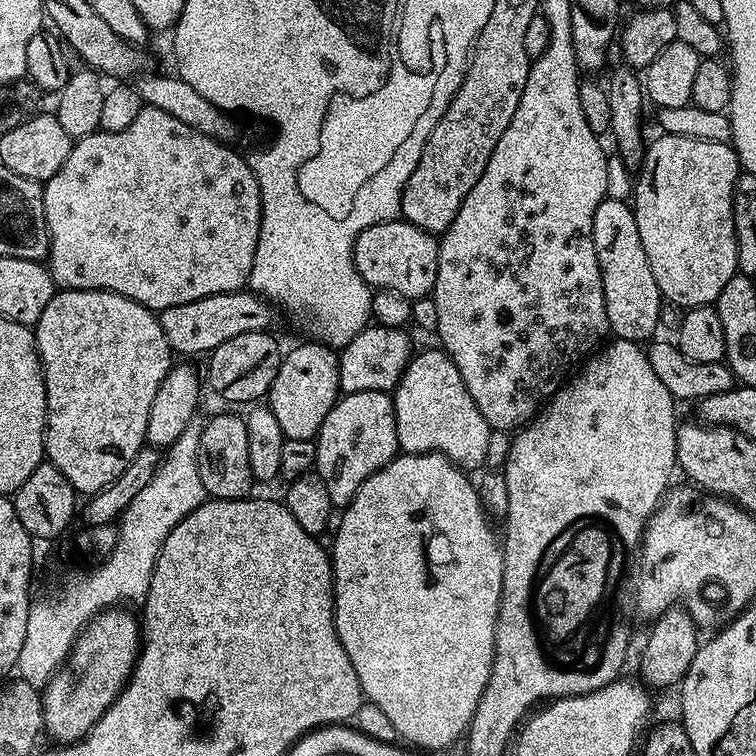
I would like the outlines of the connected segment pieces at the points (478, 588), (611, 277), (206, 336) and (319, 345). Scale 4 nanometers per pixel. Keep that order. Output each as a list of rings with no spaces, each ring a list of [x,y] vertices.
[[[410,452],[398,454],[386,466],[379,468],[354,494],[354,498],[339,513],[335,525],[336,537],[330,543],[334,606],[336,607],[336,633],[358,674],[360,691],[367,703],[378,706],[386,718],[394,722],[394,730],[401,741],[409,740],[420,748],[448,748],[468,731],[468,723],[478,710],[478,702],[488,685],[492,673],[492,660],[496,657],[496,623],[500,599],[504,593],[504,550],[501,537],[492,529],[493,521],[485,512],[477,492],[477,485],[468,481],[469,473],[457,468],[451,460],[437,452]]]
[[[605,198],[598,210],[594,210],[592,237],[594,254],[598,254],[602,274],[606,318],[611,335],[618,340],[651,341],[657,335],[656,327],[660,324],[662,297],[658,282],[654,282],[650,262],[646,262],[642,238],[638,238],[638,222],[632,213],[631,203],[628,200]]]
[[[241,290],[238,292],[227,292],[226,294],[214,294],[210,298],[198,298],[198,302],[186,302],[182,306],[170,306],[165,312],[159,313],[160,325],[162,326],[162,334],[166,338],[166,342],[172,347],[173,353],[182,355],[184,358],[192,358],[188,356],[200,356],[205,354],[211,354],[218,346],[222,346],[222,342],[230,342],[230,338],[238,338],[238,334],[250,334],[251,332],[266,332],[273,326],[272,324],[272,311],[274,311],[273,305],[269,301],[259,297],[255,292],[251,290]]]
[[[323,342],[300,344],[280,357],[278,374],[266,397],[266,407],[278,418],[289,440],[310,440],[320,433],[326,414],[336,404],[340,391],[340,361],[337,353]]]

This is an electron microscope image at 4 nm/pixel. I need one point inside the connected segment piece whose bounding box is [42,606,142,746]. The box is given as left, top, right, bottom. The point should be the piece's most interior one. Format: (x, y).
(77, 696)

